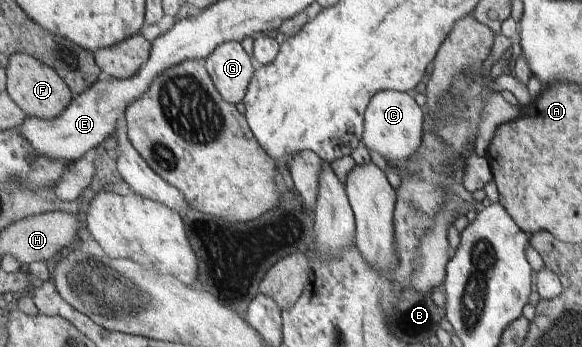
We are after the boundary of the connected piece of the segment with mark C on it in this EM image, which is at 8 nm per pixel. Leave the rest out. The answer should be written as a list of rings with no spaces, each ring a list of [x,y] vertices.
[[[393,90],[379,92],[367,108],[363,142],[367,148],[376,151],[386,161],[406,161],[414,157],[423,144],[425,111],[425,107],[414,100],[412,93]]]

